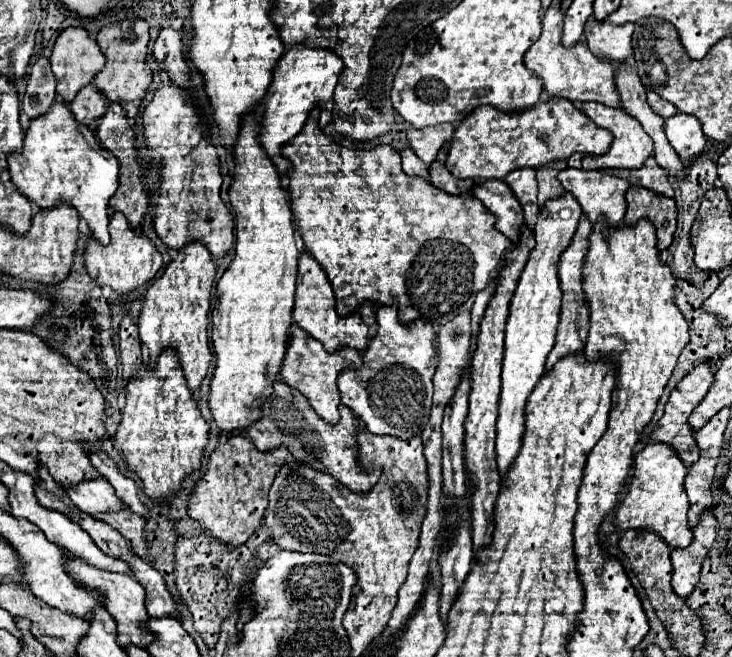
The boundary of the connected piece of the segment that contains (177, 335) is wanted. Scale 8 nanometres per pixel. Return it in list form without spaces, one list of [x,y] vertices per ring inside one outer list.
[[[188,243],[176,253],[176,259],[164,269],[162,277],[154,279],[142,301],[138,331],[142,345],[148,349],[150,355],[150,367],[156,365],[156,359],[164,349],[174,349],[190,391],[196,391],[200,387],[212,361],[208,315],[214,275],[216,267],[208,249],[202,243]]]

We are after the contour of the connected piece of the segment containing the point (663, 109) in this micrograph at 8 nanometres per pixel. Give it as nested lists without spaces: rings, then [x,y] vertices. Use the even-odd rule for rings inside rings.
[[[648,91],[648,105],[650,105],[650,109],[656,113],[656,115],[660,115],[660,117],[670,117],[670,115],[674,115],[674,113],[678,113],[676,111],[676,107],[672,105],[672,103],[668,103],[666,99],[662,99],[658,93],[654,93],[654,91]]]

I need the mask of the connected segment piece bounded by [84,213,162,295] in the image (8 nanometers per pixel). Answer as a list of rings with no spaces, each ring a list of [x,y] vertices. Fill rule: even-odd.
[[[114,213],[110,217],[108,227],[110,227],[110,237],[112,237],[112,243],[108,247],[100,245],[94,239],[86,241],[86,253],[84,253],[86,269],[88,269],[88,275],[92,279],[96,279],[96,283],[100,287],[108,285],[116,293],[128,295],[128,293],[136,291],[138,287],[142,287],[144,283],[148,283],[150,279],[154,279],[154,275],[162,267],[162,255],[156,251],[156,247],[152,245],[150,239],[146,239],[142,235],[136,235],[130,229],[130,225],[128,225],[128,221],[122,213]]]

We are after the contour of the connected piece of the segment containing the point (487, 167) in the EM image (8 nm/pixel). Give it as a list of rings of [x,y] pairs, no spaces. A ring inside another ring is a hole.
[[[542,99],[524,111],[504,113],[492,105],[480,105],[454,131],[446,167],[460,179],[504,179],[520,167],[540,167],[550,161],[568,159],[572,153],[604,155],[612,133],[596,127],[568,99]]]

